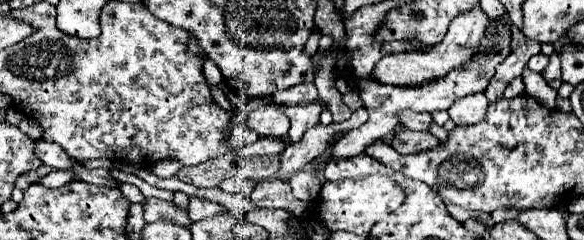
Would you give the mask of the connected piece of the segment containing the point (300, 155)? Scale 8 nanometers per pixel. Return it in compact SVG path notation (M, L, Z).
M359 108L359 110L353 110L351 118L341 122L341 124L329 124L329 126L313 126L309 128L303 138L297 142L297 144L289 144L283 152L281 152L281 164L279 164L279 178L287 180L291 178L295 172L299 172L305 164L309 164L313 158L321 156L329 142L333 142L333 138L353 130L353 128L359 128L363 122L367 120L367 110L365 108Z

